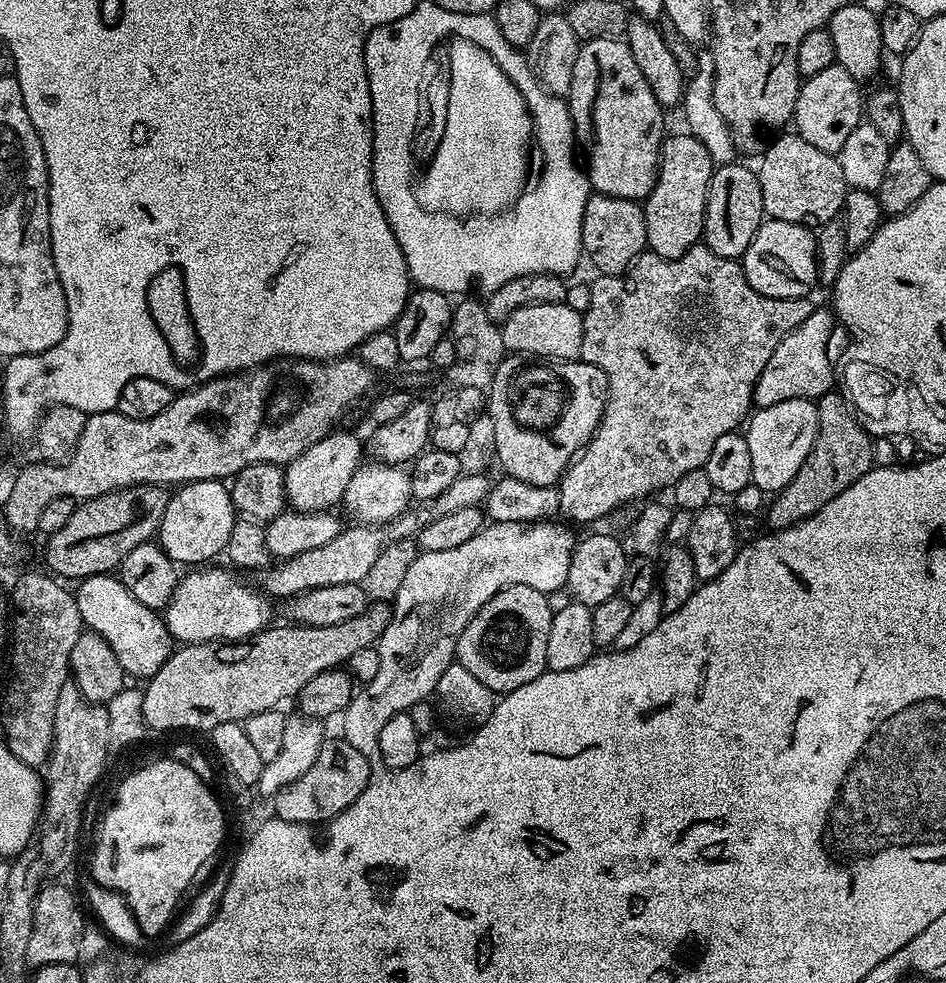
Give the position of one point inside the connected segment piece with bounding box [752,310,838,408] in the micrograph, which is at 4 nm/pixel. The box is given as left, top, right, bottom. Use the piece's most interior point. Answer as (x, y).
(800, 367)

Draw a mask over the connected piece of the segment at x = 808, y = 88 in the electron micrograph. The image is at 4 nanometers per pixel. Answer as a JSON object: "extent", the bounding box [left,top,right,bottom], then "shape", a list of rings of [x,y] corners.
{"extent":[794,64,865,154],"shape":[[[840,64],[826,66],[826,70],[807,77],[801,83],[796,115],[794,117],[795,135],[800,136],[810,146],[815,146],[823,152],[838,154],[850,138],[850,134],[862,122],[862,109],[865,107],[865,97],[861,94],[861,81],[855,80]]]}

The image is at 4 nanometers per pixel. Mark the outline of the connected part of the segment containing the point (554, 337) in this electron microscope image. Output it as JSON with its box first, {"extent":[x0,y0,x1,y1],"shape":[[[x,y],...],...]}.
{"extent":[499,302,584,362],"shape":[[[567,302],[563,304],[527,304],[510,314],[499,325],[502,342],[509,353],[525,358],[543,358],[548,362],[580,360],[584,317]]]}

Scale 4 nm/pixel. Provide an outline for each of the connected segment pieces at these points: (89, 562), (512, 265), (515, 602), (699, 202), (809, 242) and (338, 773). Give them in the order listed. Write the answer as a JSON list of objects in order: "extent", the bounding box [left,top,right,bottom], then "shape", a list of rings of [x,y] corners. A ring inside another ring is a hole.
[{"extent":[43,484,169,581],"shape":[[[135,484],[77,503],[74,514],[70,514],[70,522],[47,537],[48,549],[44,552],[43,567],[53,577],[76,576],[77,581],[88,576],[115,573],[122,558],[126,558],[134,546],[149,543],[157,535],[168,497],[169,493],[161,485]]]},{"extent":[364,2,590,294],"shape":[[[434,2],[417,3],[406,18],[395,20],[389,24],[383,24],[380,28],[375,28],[368,35],[368,41],[364,47],[364,61],[366,62],[366,74],[368,75],[368,85],[370,86],[370,102],[372,103],[372,185],[376,191],[378,202],[386,214],[386,222],[390,222],[390,230],[394,230],[394,238],[398,238],[398,246],[404,255],[404,261],[408,267],[408,274],[413,285],[430,290],[438,290],[445,294],[452,292],[464,292],[471,284],[477,284],[484,288],[485,293],[498,290],[498,286],[506,286],[514,278],[522,278],[526,274],[550,274],[568,278],[568,275],[576,268],[576,263],[582,260],[582,222],[584,221],[584,207],[590,195],[590,185],[588,177],[583,171],[580,172],[572,165],[572,120],[568,117],[568,108],[564,105],[565,101],[561,97],[552,95],[545,88],[541,88],[536,76],[532,72],[510,72],[516,82],[520,82],[522,90],[528,88],[524,84],[522,76],[528,76],[528,80],[533,82],[532,92],[536,100],[532,102],[534,116],[524,124],[508,124],[504,126],[488,126],[488,136],[436,136],[436,116],[428,116],[428,110],[422,106],[420,96],[418,96],[418,74],[420,72],[436,72],[436,57],[438,51],[438,38],[445,33],[459,32],[463,36],[472,37],[480,48],[492,48],[492,72],[504,72],[506,66],[506,56],[513,56],[517,49],[506,42],[503,34],[498,34],[494,26],[490,26],[493,19],[491,15],[467,16],[457,12],[446,12],[442,6]],[[542,116],[553,116],[552,121],[543,120]]]},{"extent":[455,584,554,694],"shape":[[[509,584],[494,594],[462,630],[456,640],[455,659],[495,694],[513,692],[518,686],[534,682],[534,678],[548,671],[546,642],[554,611],[548,600],[545,593],[530,586]]]},{"extent":[643,130,714,260],"shape":[[[681,130],[677,136],[665,135],[660,145],[660,171],[648,199],[643,201],[646,218],[646,238],[648,248],[667,260],[682,258],[686,250],[701,243],[704,234],[704,215],[706,214],[706,194],[714,165],[710,150],[698,142],[698,138]]]},{"extent":[742,219,818,300],"shape":[[[765,219],[758,226],[758,234],[744,251],[742,267],[746,282],[770,298],[799,300],[809,295],[808,291],[818,284],[818,265],[816,263],[816,237],[811,227],[794,222]]]},{"extent":[271,738,374,825],"shape":[[[342,738],[325,739],[318,750],[318,758],[314,758],[314,766],[302,774],[290,786],[286,786],[271,801],[275,819],[294,822],[295,824],[323,825],[325,822],[342,814],[368,788],[374,769],[366,758],[362,758],[359,750],[354,750],[350,742]],[[321,823],[321,824],[320,824]]]}]

